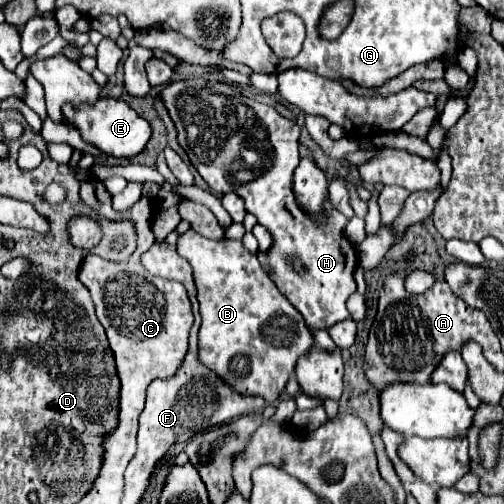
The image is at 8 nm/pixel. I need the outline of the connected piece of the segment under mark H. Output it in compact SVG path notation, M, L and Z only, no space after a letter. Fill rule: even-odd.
M180 79L170 83L166 89L162 89L160 97L168 107L172 121L176 123L178 141L188 153L190 163L196 167L200 177L210 185L210 189L216 195L224 195L228 191L234 191L236 195L240 195L246 203L246 211L252 213L258 219L258 223L270 231L272 245L266 251L266 263L270 266L269 277L280 289L280 293L302 313L308 327L330 329L332 325L348 319L346 299L356 291L354 271L358 267L358 255L356 255L356 247L344 235L348 219L332 207L328 196L324 202L324 209L326 209L324 219L306 217L306 213L296 205L296 199L292 195L292 171L300 161L300 155L298 155L300 127L294 121L282 117L274 107L248 99L240 91L218 81ZM290 255L298 255L302 259L302 263L306 265L306 275L296 275L288 267L286 257Z

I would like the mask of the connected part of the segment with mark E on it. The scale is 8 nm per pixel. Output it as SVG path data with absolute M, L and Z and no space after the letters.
M98 99L94 105L80 105L78 109L72 109L72 105L62 107L64 117L80 131L82 139L90 145L96 145L106 155L112 155L116 159L132 159L140 155L150 137L152 129L146 119L142 119L130 105L126 105L122 99Z

